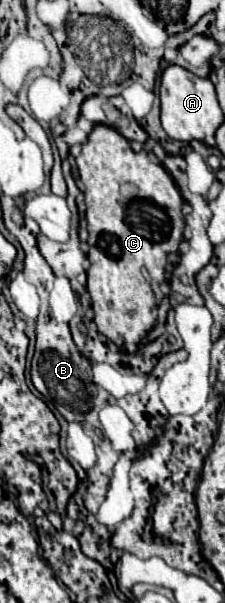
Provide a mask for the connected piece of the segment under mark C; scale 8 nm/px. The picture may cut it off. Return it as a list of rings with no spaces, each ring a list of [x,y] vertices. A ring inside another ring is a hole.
[[[95,124],[95,128],[91,130],[81,154],[77,156],[77,168],[79,180],[85,186],[85,216],[89,222],[87,258],[91,262],[91,268],[87,270],[87,290],[91,294],[93,320],[99,332],[119,348],[123,344],[135,346],[139,344],[141,336],[149,332],[157,322],[157,308],[163,298],[161,282],[165,280],[167,254],[177,252],[183,242],[183,196],[167,170],[149,152],[135,152],[125,136],[105,124]]]

